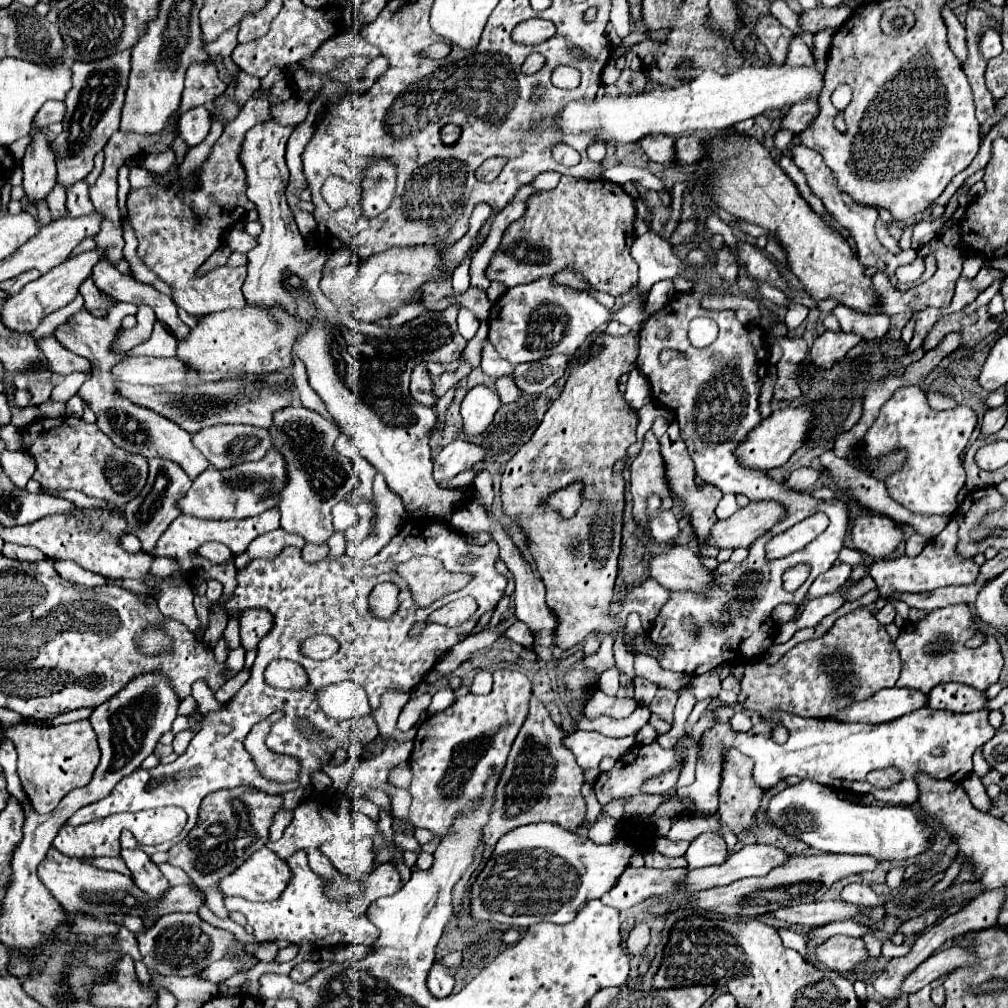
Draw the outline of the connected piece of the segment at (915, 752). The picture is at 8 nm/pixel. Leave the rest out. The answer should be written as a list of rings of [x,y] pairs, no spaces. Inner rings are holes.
[[[925,706],[921,710],[915,710],[913,714],[905,714],[881,726],[797,718],[793,714],[773,712],[771,720],[761,718],[759,724],[755,724],[749,732],[743,734],[737,734],[731,724],[715,724],[713,728],[705,730],[701,736],[703,756],[697,756],[695,782],[691,786],[677,788],[677,796],[691,800],[695,804],[697,816],[715,814],[719,806],[719,786],[725,752],[729,748],[735,748],[755,762],[753,782],[761,788],[771,788],[777,786],[779,780],[799,776],[829,786],[839,794],[873,794],[875,798],[887,804],[915,804],[919,800],[919,786],[915,782],[917,774],[927,774],[935,780],[953,780],[953,776],[955,782],[965,780],[973,770],[973,752],[989,738],[993,738],[995,732],[997,730],[987,722],[987,710],[955,714],[943,710],[935,712]],[[773,726],[787,728],[789,740],[785,744],[777,744],[773,740]],[[935,746],[945,748],[945,754],[941,758],[931,756],[931,750]],[[885,766],[897,766],[901,774],[905,774],[905,778],[889,790],[873,790],[873,786],[865,782],[865,776],[871,770]]]

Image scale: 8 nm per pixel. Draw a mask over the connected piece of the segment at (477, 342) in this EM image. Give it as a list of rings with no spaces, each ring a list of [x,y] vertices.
[[[488,320],[481,321],[476,335],[468,341],[467,346],[462,352],[461,359],[469,362],[473,369],[480,365],[482,344],[487,339],[488,330]]]

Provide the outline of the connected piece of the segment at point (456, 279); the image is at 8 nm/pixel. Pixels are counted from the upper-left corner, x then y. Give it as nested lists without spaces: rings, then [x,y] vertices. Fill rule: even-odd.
[[[466,256],[463,262],[460,264],[459,267],[453,273],[452,285],[453,285],[453,292],[455,294],[462,293],[467,290],[470,286],[470,275],[469,269],[471,264],[471,256]]]

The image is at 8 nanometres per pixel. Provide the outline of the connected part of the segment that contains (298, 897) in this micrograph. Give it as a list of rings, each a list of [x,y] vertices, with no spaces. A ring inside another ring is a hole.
[[[296,852],[285,861],[293,872],[293,878],[285,888],[285,892],[281,894],[281,898],[277,898],[275,902],[249,902],[245,898],[225,896],[225,908],[245,914],[245,918],[253,926],[253,936],[259,942],[275,942],[275,940],[287,940],[291,944],[313,942],[319,950],[323,950],[339,944],[369,946],[377,940],[379,930],[375,924],[367,920],[367,908],[373,900],[381,896],[391,896],[403,886],[401,876],[393,864],[379,864],[373,874],[361,878],[363,884],[361,894],[355,894],[347,902],[341,902],[327,898],[325,880],[313,874],[305,852]]]

